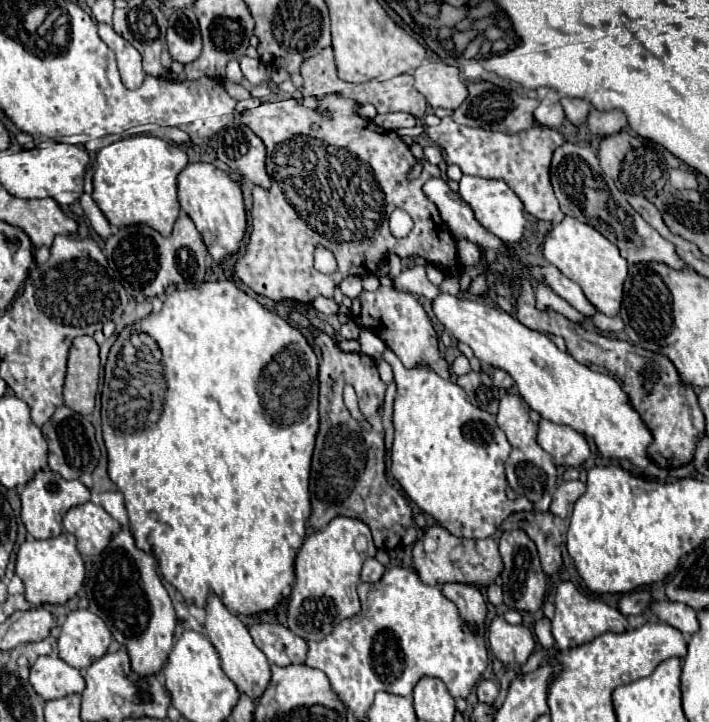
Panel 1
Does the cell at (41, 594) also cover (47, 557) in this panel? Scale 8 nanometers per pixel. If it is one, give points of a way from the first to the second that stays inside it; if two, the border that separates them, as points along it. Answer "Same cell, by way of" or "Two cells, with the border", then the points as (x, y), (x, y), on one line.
Same cell, by way of (46, 590)

